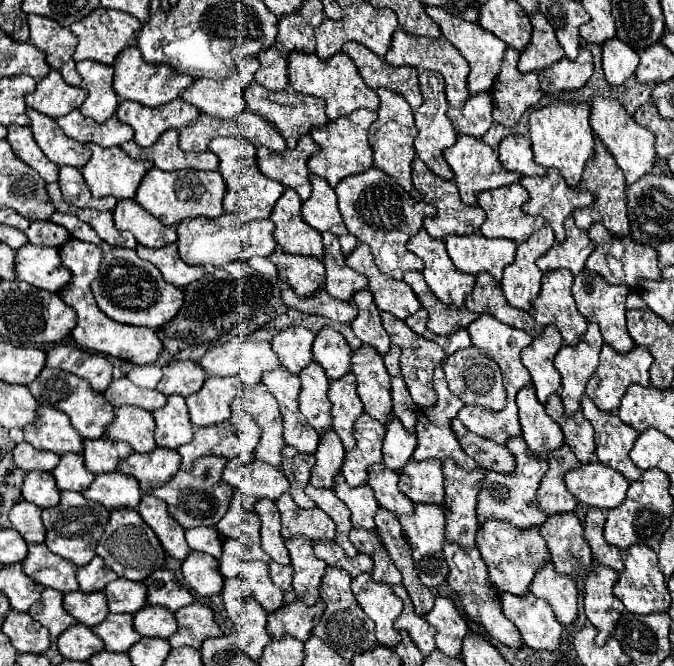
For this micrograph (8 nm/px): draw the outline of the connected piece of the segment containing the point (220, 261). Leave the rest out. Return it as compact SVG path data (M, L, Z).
M224 213L221 217L209 219L209 217L193 217L183 219L177 225L177 245L179 255L187 265L213 265L223 267L231 261L247 261L253 255L269 257L277 249L277 241L273 237L275 225L271 219L255 219L249 223L239 221L236 213Z

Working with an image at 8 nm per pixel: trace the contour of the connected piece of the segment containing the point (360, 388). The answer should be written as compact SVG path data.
M361 345L351 355L351 371L357 377L357 393L365 413L387 425L391 411L391 379L383 367L383 357L371 347Z

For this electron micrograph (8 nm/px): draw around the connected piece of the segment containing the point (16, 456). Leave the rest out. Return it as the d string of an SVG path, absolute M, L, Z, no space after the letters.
M19 443L13 449L13 461L19 469L23 469L25 473L29 471L53 471L53 467L59 463L59 455L51 453L51 451L39 451L35 447L31 447L29 443Z

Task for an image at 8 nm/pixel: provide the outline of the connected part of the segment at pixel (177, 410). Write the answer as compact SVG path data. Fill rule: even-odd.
M179 395L167 397L165 407L153 411L157 429L155 429L155 441L161 447L177 449L179 445L185 445L193 437L193 425L189 421L185 399Z

